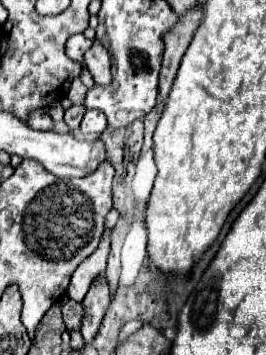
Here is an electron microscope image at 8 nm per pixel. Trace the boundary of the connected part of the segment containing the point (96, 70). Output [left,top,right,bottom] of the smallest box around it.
[84,43,112,87]

